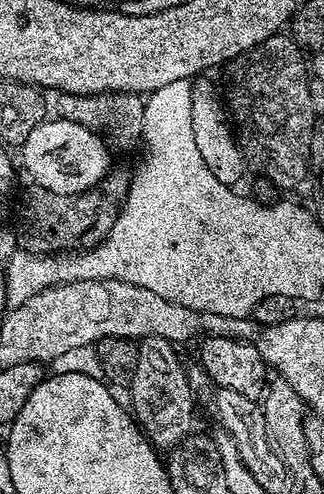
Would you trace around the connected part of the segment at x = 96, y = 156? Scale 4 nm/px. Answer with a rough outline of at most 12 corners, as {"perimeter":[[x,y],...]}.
{"perimeter":[[44,120],[21,147],[34,185],[80,194],[112,169],[95,131]]}

